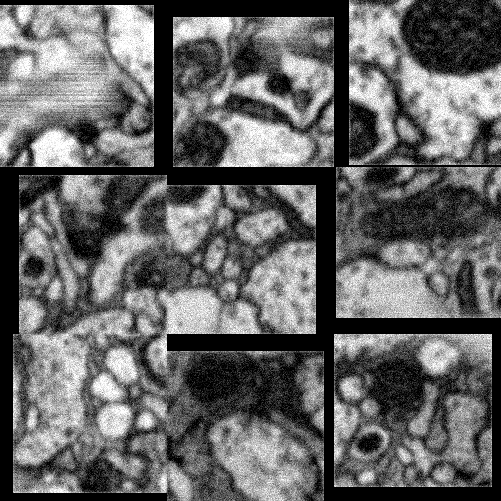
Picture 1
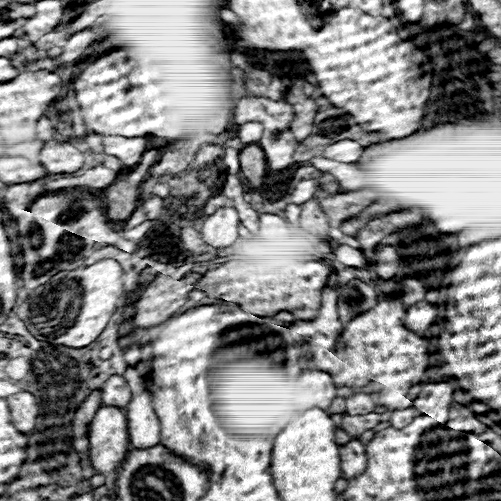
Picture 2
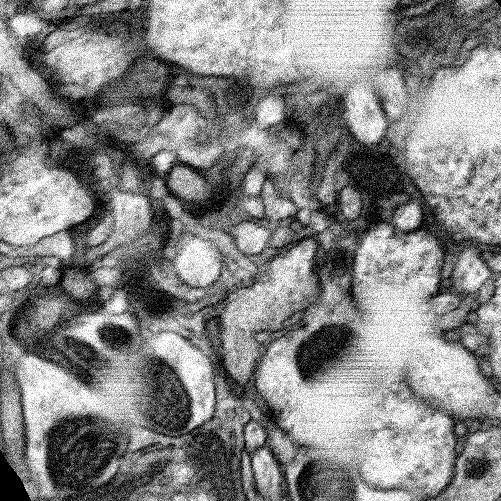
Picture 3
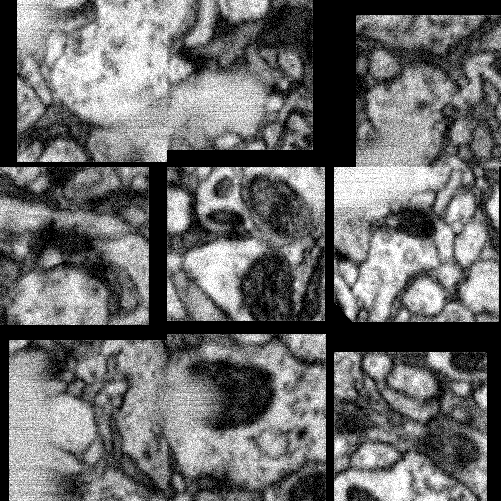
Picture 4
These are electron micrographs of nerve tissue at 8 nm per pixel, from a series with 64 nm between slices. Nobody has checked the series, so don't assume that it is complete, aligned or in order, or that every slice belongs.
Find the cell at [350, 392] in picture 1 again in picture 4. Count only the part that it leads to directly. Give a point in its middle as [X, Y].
[383, 65]

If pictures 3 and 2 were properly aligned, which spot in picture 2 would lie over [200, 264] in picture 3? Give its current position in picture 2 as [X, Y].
[223, 229]

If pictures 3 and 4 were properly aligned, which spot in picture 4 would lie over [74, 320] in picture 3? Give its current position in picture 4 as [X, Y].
[192, 200]

